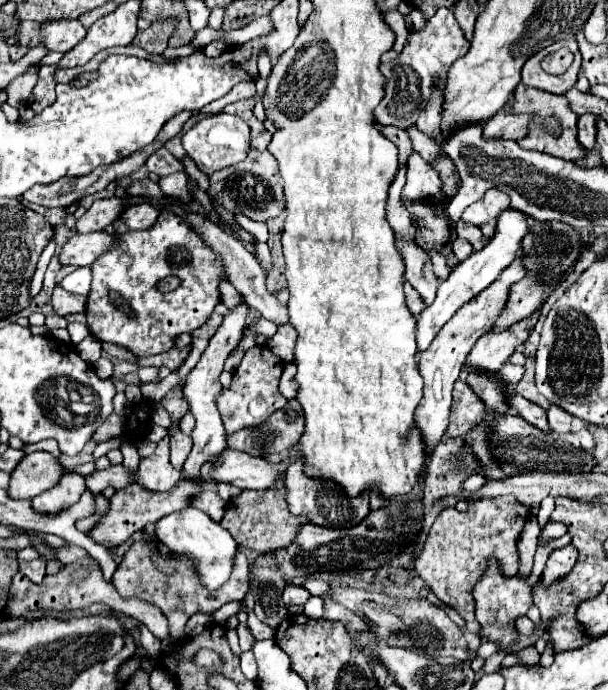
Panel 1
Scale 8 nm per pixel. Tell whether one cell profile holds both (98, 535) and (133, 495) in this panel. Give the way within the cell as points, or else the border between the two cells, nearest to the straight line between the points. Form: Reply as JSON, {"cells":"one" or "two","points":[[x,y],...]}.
{"cells":"one","points":[[120,516]]}

